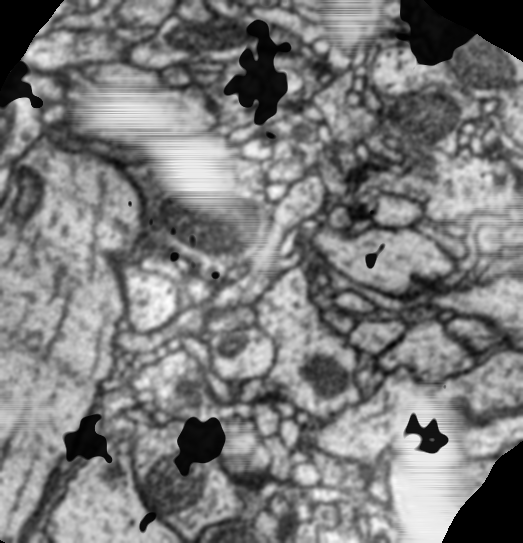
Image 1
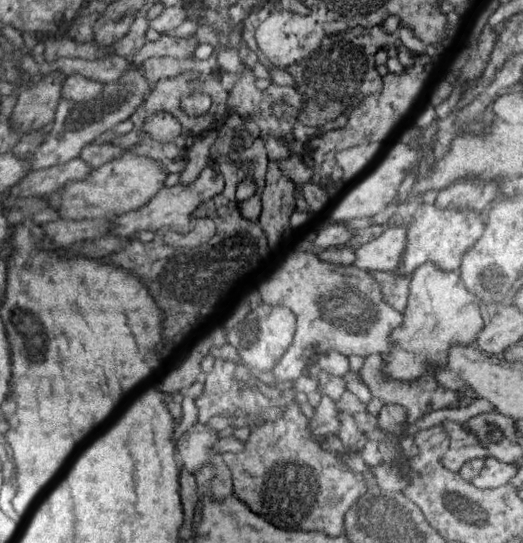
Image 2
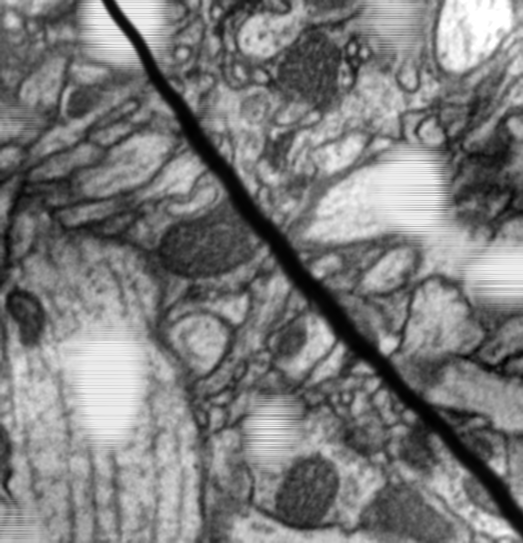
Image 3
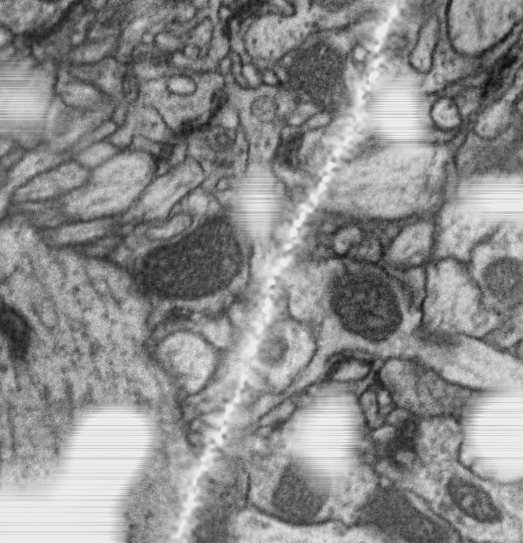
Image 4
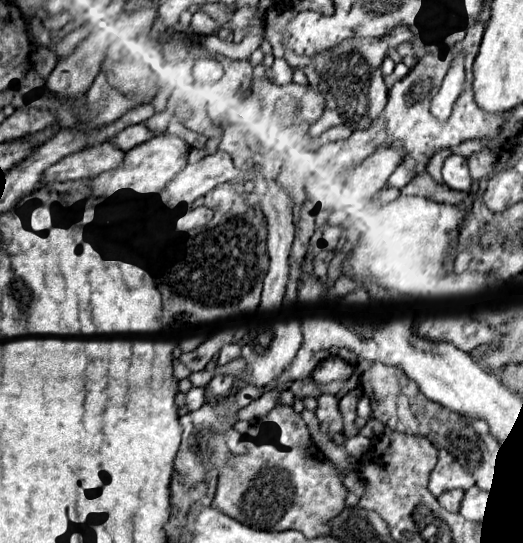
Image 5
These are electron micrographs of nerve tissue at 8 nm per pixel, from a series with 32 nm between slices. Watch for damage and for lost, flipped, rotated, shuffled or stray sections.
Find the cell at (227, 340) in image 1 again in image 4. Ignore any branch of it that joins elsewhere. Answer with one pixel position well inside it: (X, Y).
(284, 352)

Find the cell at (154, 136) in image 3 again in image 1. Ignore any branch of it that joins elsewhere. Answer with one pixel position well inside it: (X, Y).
(180, 113)

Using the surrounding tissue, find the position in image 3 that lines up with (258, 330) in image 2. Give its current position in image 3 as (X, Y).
(303, 333)

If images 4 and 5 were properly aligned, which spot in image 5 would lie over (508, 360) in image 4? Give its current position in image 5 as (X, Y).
(491, 384)

